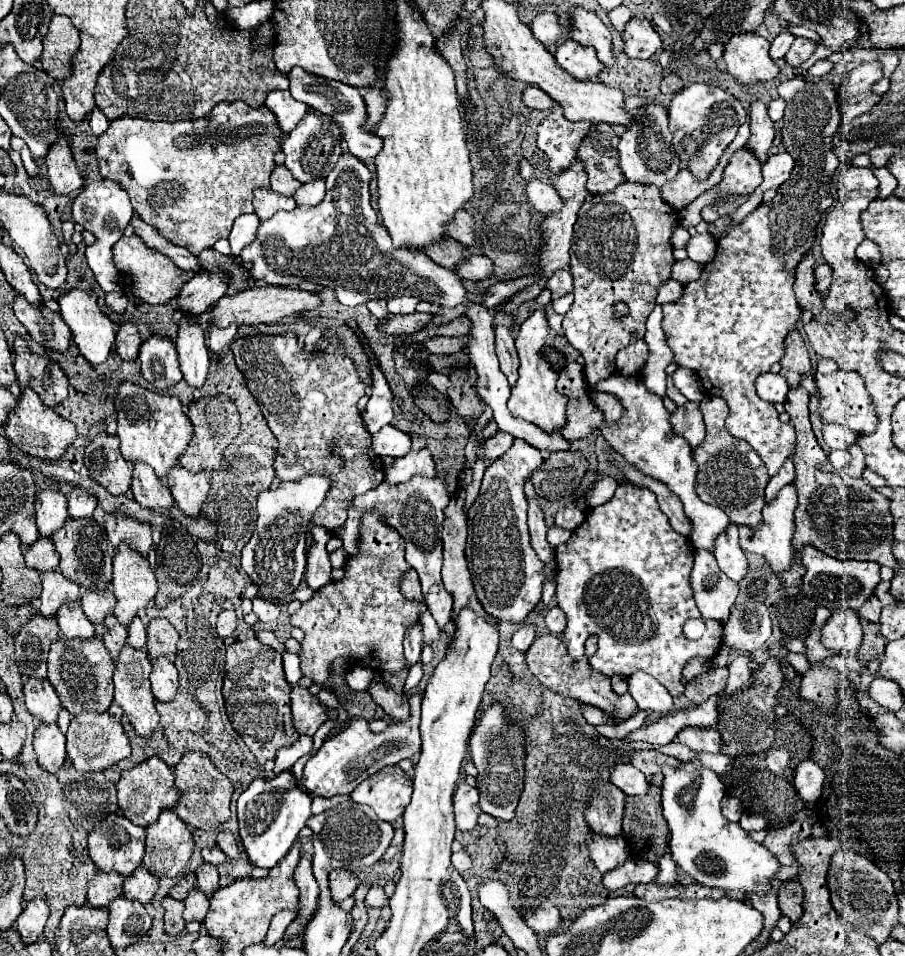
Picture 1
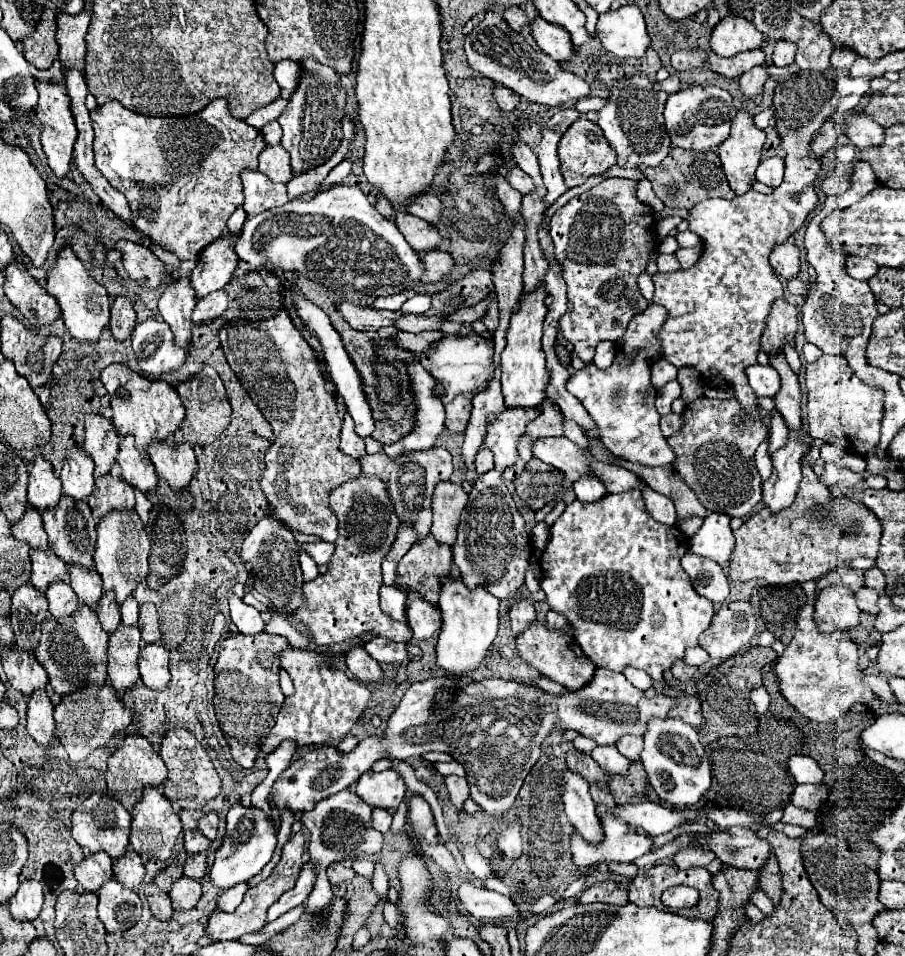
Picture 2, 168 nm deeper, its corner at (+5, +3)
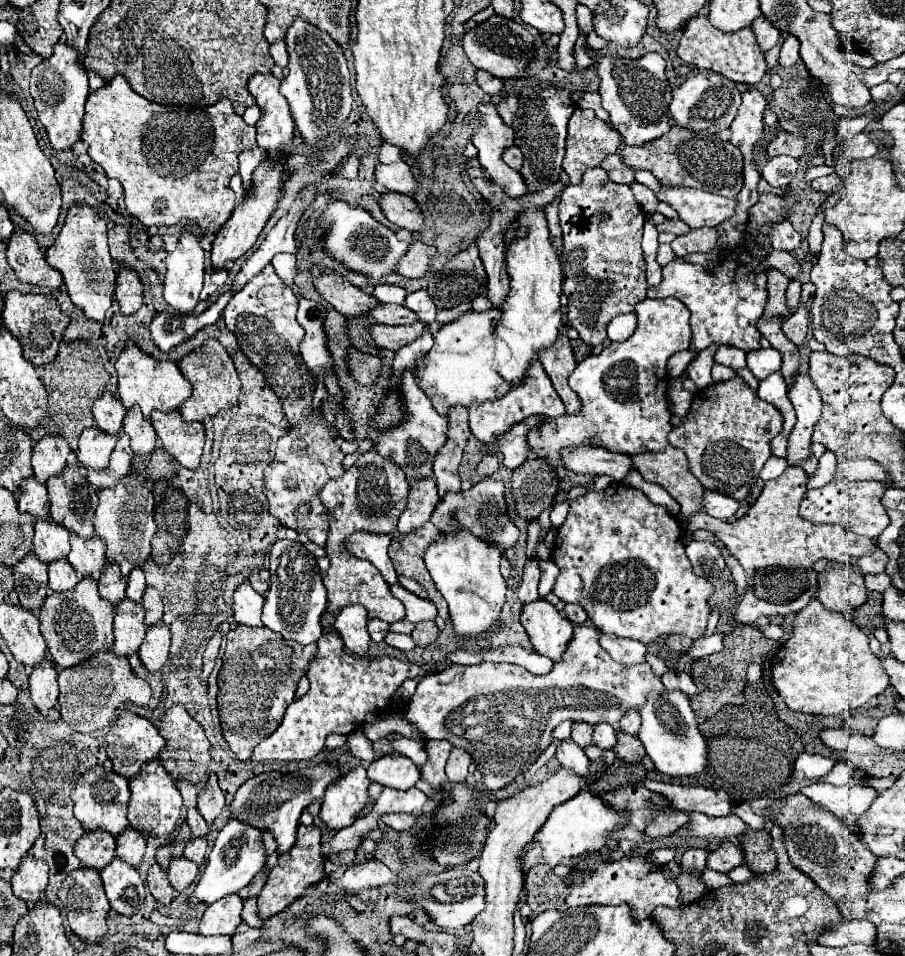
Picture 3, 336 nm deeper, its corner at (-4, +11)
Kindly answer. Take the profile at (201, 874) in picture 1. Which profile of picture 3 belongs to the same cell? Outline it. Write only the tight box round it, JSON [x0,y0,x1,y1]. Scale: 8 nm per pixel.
[183,837,207,865]

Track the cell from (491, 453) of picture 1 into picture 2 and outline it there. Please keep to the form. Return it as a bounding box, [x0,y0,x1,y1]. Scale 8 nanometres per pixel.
[476,447,494,473]

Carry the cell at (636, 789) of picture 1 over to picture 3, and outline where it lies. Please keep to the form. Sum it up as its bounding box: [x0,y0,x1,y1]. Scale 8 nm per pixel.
[593,723,617,749]

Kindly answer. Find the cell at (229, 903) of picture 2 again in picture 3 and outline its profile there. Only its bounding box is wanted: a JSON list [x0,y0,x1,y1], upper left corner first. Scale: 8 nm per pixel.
[201,895,243,935]

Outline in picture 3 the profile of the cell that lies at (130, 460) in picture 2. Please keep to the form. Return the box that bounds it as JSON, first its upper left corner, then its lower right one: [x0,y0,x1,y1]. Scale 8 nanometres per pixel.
[123,405,157,455]

